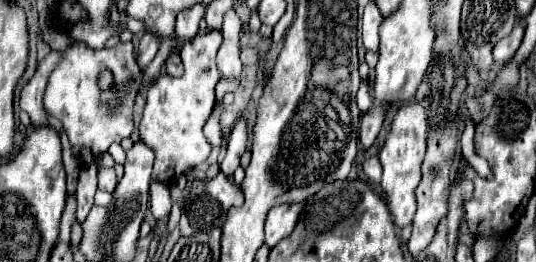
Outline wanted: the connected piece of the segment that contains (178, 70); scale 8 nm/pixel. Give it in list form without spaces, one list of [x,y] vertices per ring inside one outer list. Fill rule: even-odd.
[[[172,53],[172,55],[166,59],[164,67],[166,67],[166,73],[172,75],[172,77],[180,77],[180,75],[184,73],[184,71],[182,71],[182,61],[180,61],[180,55],[178,55],[178,53]]]

